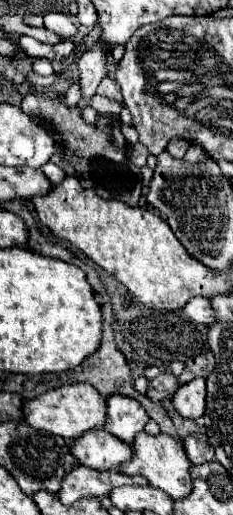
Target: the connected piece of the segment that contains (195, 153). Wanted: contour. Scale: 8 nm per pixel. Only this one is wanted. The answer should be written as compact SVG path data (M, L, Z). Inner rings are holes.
M191 143L183 159L187 162L195 163L203 162L203 160L207 160L209 158L210 156L201 146Z

